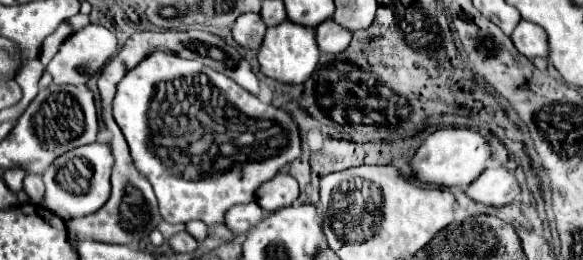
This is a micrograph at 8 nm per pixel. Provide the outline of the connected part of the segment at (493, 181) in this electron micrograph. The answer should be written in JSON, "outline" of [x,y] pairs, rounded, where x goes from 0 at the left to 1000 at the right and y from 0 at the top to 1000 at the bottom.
{"outline":[[[863,642],[832,650],[808,712],[798,719],[798,750],[818,781],[863,796],[880,781],[890,758],[894,727],[877,658]]]}

